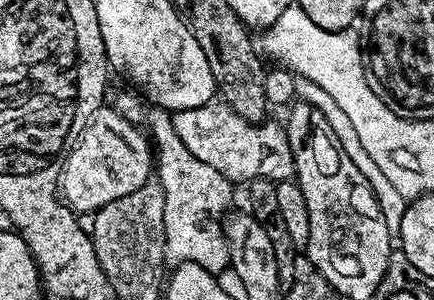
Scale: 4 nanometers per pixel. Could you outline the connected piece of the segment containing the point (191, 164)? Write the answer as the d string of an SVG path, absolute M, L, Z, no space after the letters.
M157 106L149 109L151 112L146 116L145 127L150 127L149 135L152 137L153 147L156 149L156 180L162 183L162 232L166 235L166 252L164 256L167 261L174 260L175 265L195 264L204 270L215 274L225 272L230 268L230 247L226 241L224 231L224 217L231 207L230 188L232 182L220 174L220 170L212 170L208 162L200 162L192 154L188 154L188 146L180 142L176 135L176 128L170 121L171 113L165 108Z

